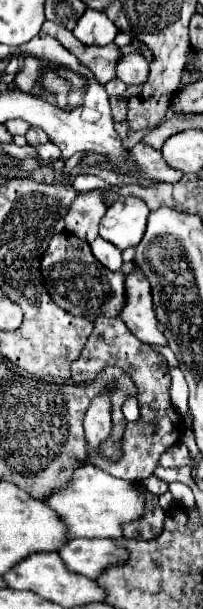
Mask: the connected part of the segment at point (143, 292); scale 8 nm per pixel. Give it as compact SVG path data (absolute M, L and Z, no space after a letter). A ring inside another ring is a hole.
M134 268L132 274L126 278L126 306L120 318L140 342L150 346L166 346L168 342L152 308L154 304L150 290L152 288L148 278L144 278L144 272L140 272L140 268Z

